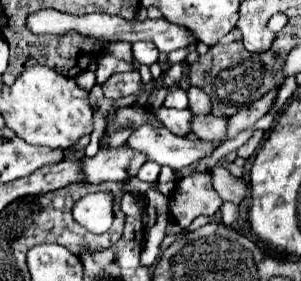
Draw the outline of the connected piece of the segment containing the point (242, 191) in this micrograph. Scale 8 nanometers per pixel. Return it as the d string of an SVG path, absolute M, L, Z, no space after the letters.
M213 168L213 186L225 202L241 204L249 196L249 186L245 180L235 178L225 168Z

